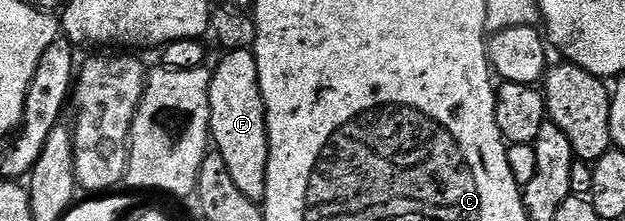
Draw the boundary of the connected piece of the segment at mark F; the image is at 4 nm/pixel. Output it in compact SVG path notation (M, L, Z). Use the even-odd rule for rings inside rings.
M233 50L222 55L219 67L214 67L211 75L211 91L209 92L209 104L211 105L211 142L214 149L221 152L226 166L236 182L237 188L250 202L262 203L265 196L265 184L267 183L267 169L269 168L269 152L271 145L267 139L267 109L261 96L259 87L259 73L257 72L257 60L251 50Z

